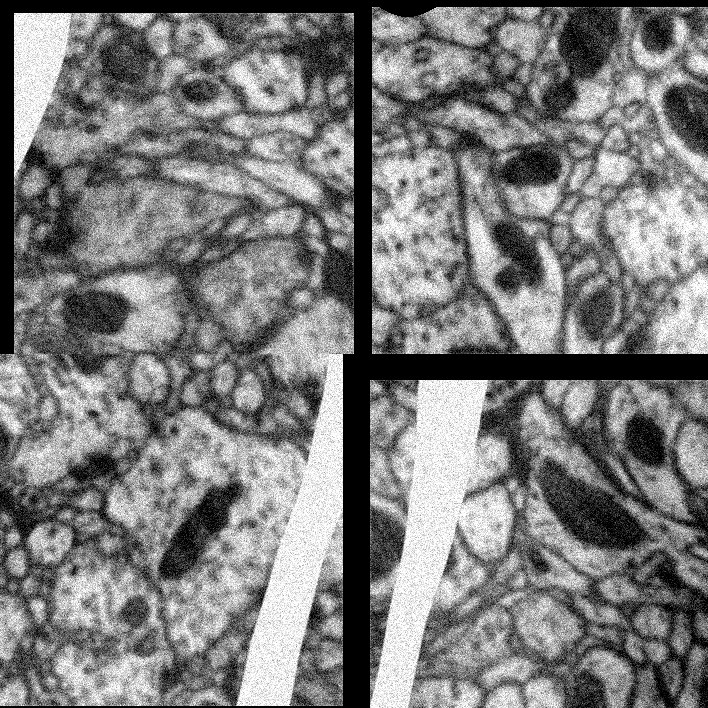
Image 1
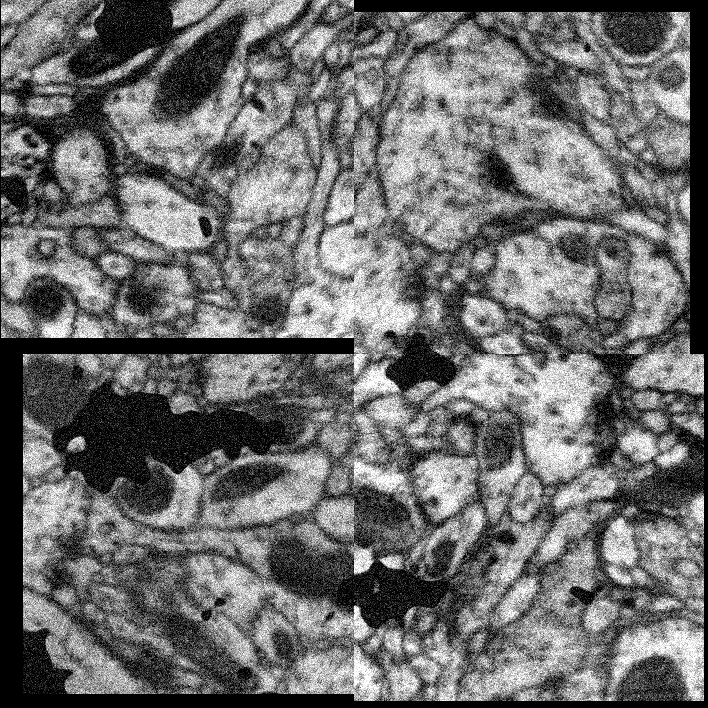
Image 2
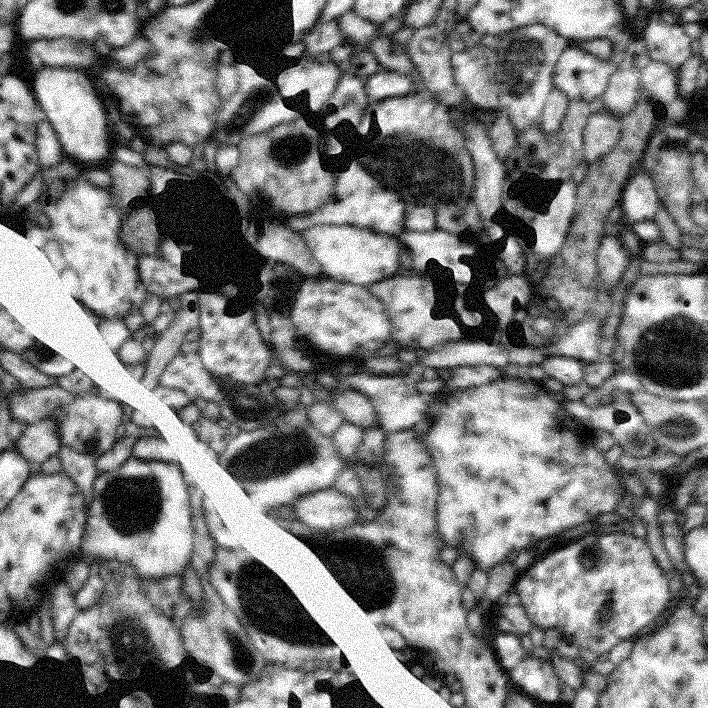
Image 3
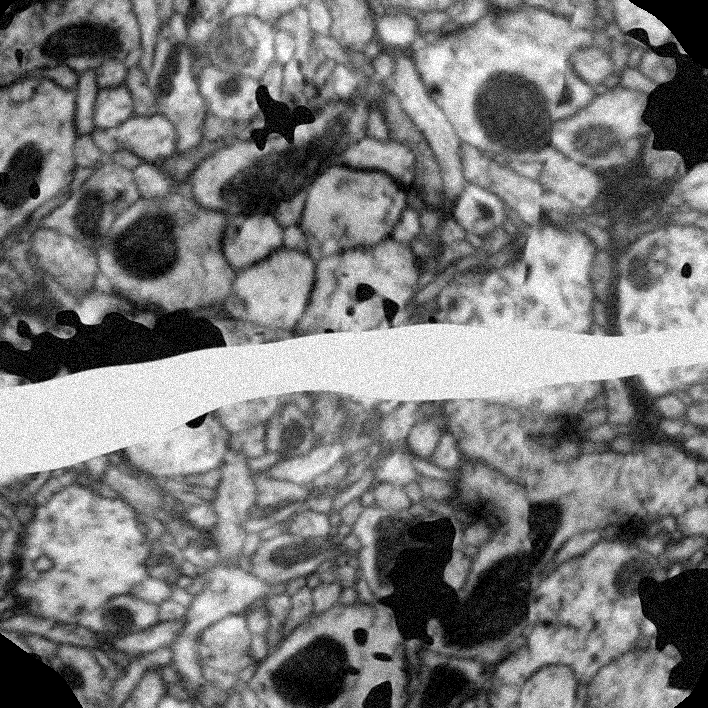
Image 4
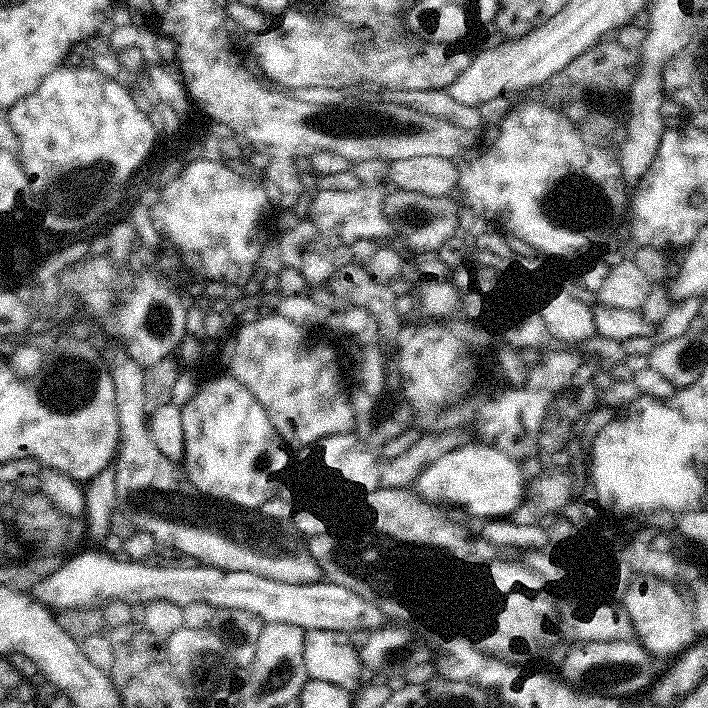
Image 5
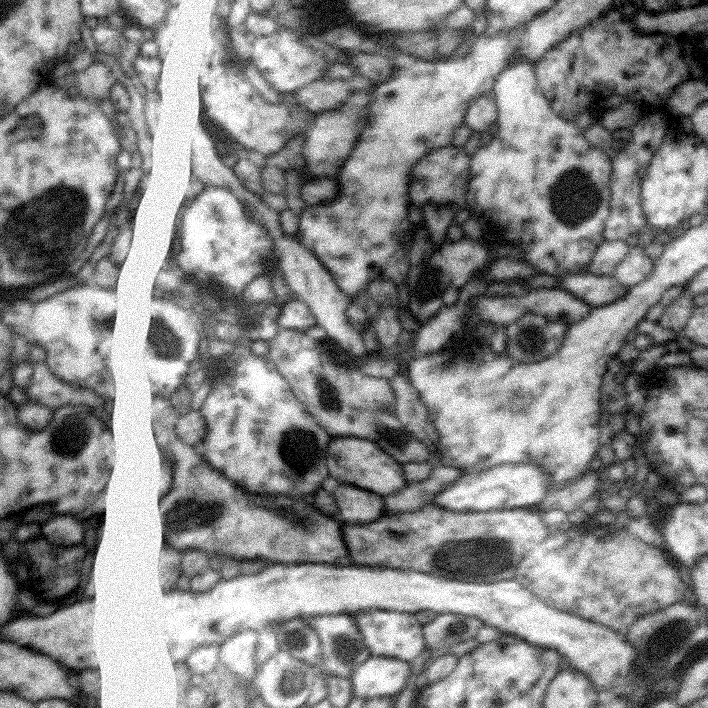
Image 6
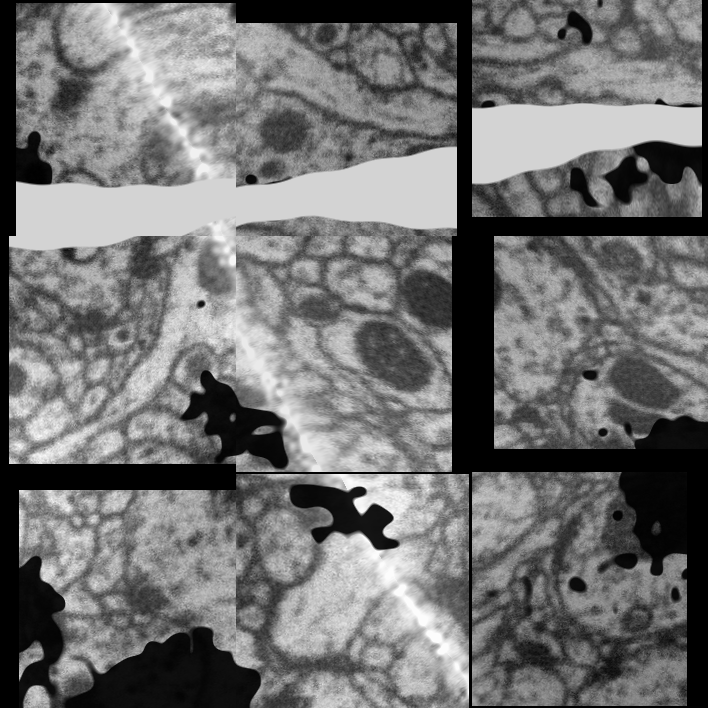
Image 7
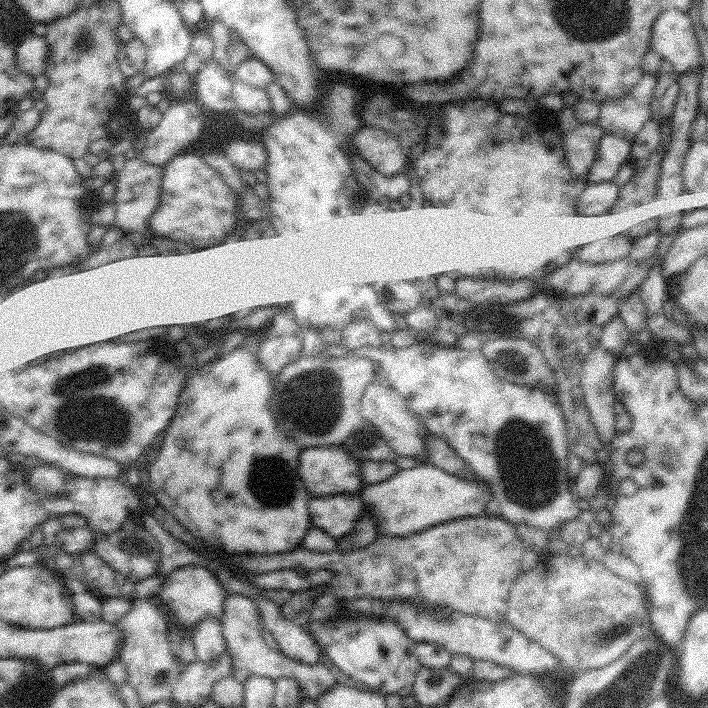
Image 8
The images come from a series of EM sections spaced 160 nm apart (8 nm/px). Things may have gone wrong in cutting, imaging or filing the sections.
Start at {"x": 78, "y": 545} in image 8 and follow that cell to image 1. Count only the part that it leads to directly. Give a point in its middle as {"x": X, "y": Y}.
{"x": 281, "y": 222}

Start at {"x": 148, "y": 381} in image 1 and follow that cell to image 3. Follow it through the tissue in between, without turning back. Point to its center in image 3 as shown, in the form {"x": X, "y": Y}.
{"x": 330, "y": 509}

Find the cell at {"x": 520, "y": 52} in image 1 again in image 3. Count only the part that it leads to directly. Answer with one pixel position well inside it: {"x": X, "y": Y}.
{"x": 38, "y": 443}

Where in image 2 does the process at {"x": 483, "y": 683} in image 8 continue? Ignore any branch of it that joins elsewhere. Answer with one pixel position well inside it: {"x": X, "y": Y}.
{"x": 176, "y": 109}

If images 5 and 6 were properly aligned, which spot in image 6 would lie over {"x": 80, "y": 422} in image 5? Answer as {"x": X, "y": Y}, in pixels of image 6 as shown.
{"x": 87, "y": 460}

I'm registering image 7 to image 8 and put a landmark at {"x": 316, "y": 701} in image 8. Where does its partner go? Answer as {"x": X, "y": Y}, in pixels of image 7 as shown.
{"x": 451, "y": 34}

